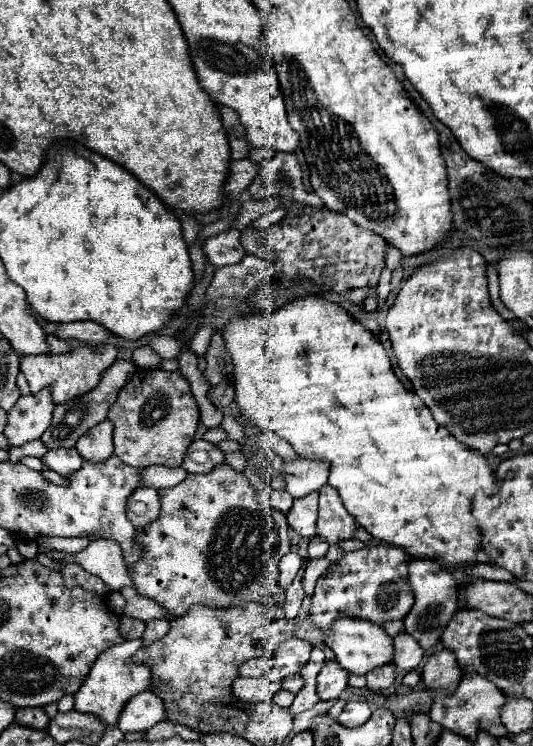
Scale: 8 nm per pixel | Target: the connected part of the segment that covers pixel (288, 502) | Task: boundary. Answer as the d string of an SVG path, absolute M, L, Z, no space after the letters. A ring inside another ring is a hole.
M270 490L272 494L272 506L284 514L288 514L288 510L292 508L292 502L294 498L286 492L286 490Z

